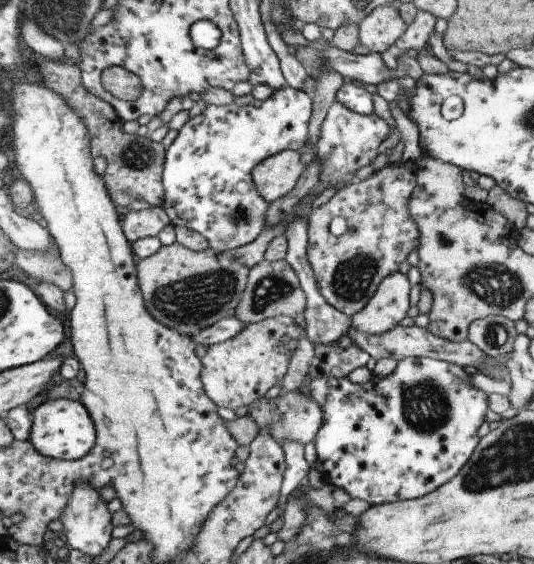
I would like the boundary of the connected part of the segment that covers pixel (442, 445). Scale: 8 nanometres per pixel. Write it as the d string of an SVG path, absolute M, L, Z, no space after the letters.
M406 357L399 360L394 370L387 376L382 378L372 376L368 382L363 384L351 382L347 376L344 378L320 376L320 378L311 380L308 392L326 410L325 426L321 428L320 435L315 442L321 471L328 481L344 490L351 498L362 499L370 504L370 506L417 499L448 482L466 464L466 460L470 458L472 451L476 448L476 444L479 441L477 430L480 424L484 422L484 414L488 410L486 404L487 394L477 390L470 384L470 375L466 374L463 368L454 366L454 364L448 364L448 362L442 362L442 360L432 360L430 357Z

